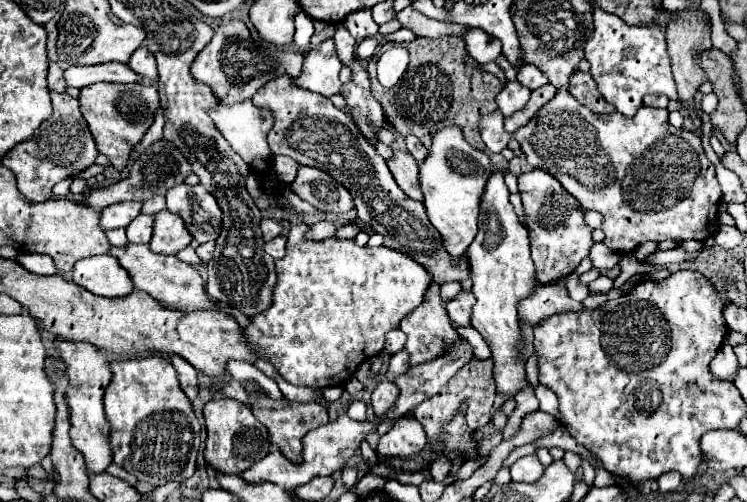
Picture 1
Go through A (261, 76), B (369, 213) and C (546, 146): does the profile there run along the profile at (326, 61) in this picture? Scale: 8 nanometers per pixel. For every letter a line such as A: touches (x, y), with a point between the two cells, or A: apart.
A: touches (302, 68)
B: touches (310, 90)
C: apart

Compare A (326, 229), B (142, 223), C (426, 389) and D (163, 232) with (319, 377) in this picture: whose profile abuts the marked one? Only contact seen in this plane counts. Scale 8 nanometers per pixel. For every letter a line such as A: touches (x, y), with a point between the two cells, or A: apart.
A: touches (320, 239)
B: apart
C: apart
D: apart

